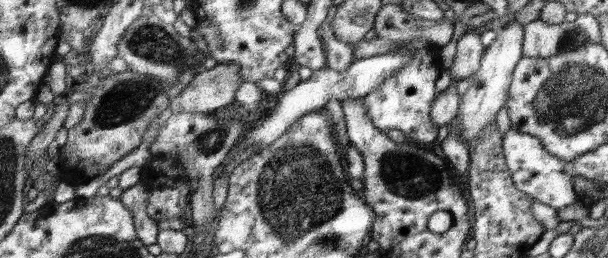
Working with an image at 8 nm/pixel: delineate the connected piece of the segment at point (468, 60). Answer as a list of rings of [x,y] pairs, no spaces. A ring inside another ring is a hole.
[[[477,30],[466,32],[458,40],[456,54],[451,67],[448,68],[451,78],[455,80],[467,80],[476,74],[480,68],[480,62],[484,56],[483,46]]]

